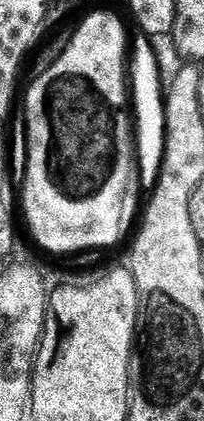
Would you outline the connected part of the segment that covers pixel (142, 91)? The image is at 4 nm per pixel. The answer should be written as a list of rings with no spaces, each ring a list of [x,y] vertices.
[[[140,38],[140,41],[135,41],[134,47],[131,49],[130,52],[130,100],[131,103],[134,105],[134,148],[135,151],[138,153],[138,176],[144,179],[144,184],[146,186],[145,189],[151,190],[156,186],[156,180],[160,177],[160,167],[162,166],[162,162],[164,161],[164,127],[166,126],[166,118],[164,117],[164,97],[166,95],[165,89],[162,87],[160,88],[160,64],[156,61],[156,52],[154,49],[151,48],[148,44],[149,41],[144,38]]]

